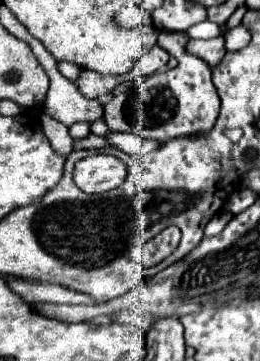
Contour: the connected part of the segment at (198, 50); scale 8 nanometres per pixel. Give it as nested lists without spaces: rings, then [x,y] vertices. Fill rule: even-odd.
[[[215,37],[215,39],[209,39],[209,41],[187,41],[185,45],[187,53],[207,61],[207,65],[211,69],[215,69],[215,65],[219,65],[219,61],[223,59],[223,53],[225,53],[225,47],[223,47],[223,37]]]

